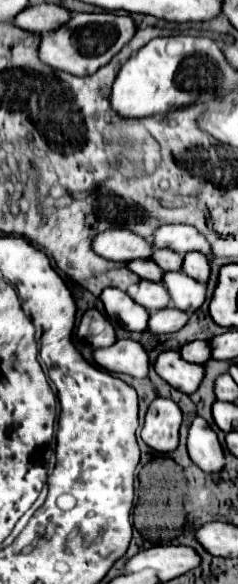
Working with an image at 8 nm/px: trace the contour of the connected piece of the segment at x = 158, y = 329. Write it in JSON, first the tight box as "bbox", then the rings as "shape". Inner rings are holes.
{"bbox":[147,308,187,334],"shape":[[[161,308],[149,314],[147,326],[153,334],[173,334],[175,330],[179,330],[179,326],[183,326],[183,322],[187,322],[187,312],[175,308]]]}

